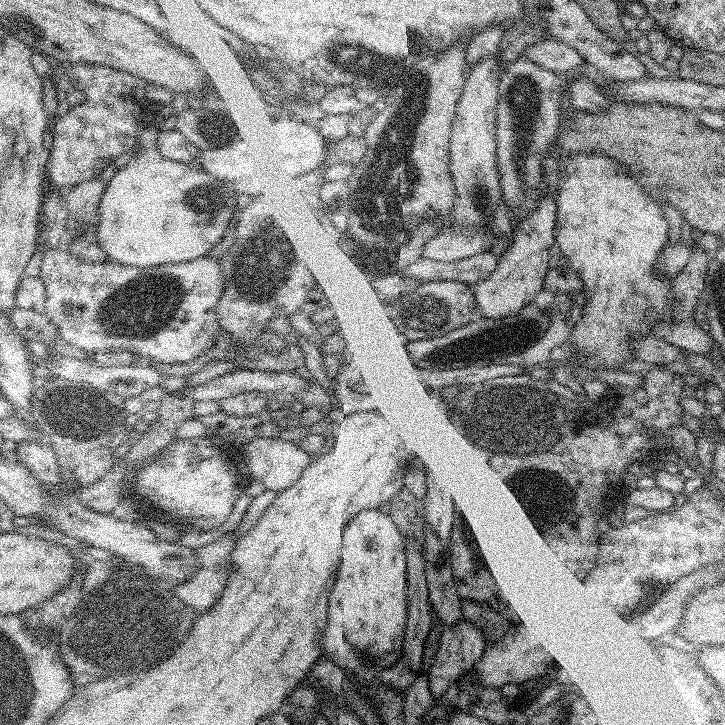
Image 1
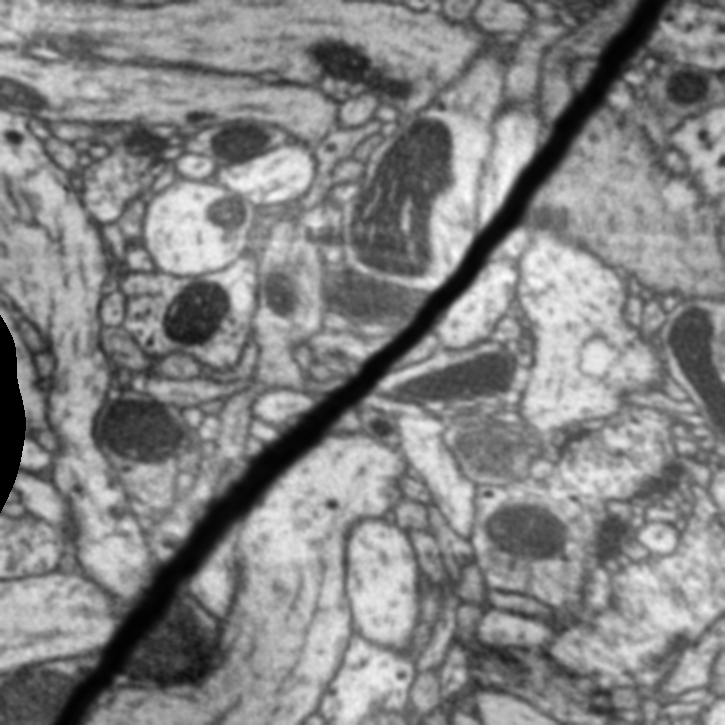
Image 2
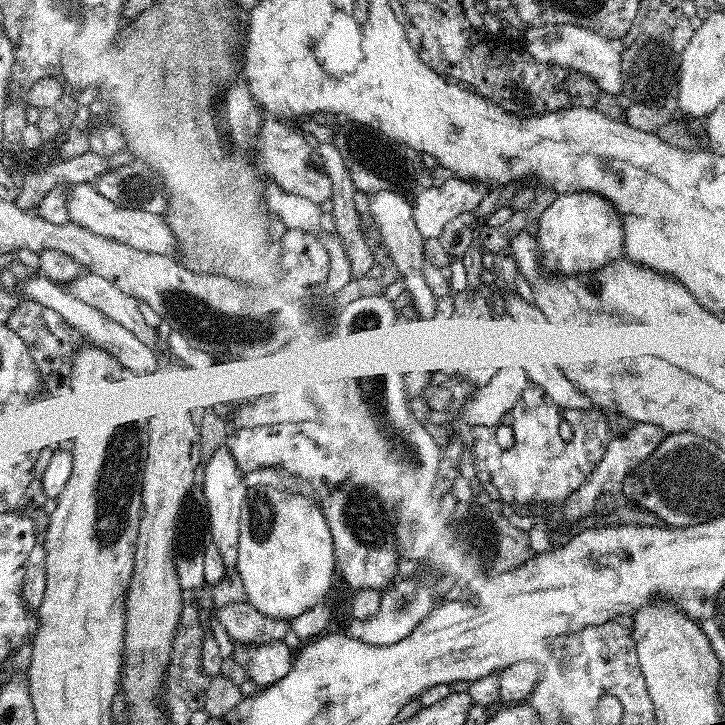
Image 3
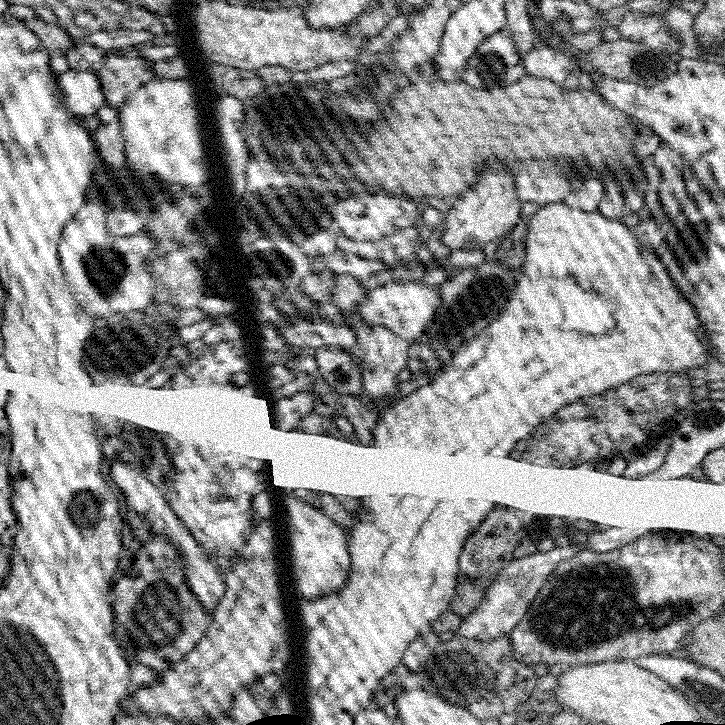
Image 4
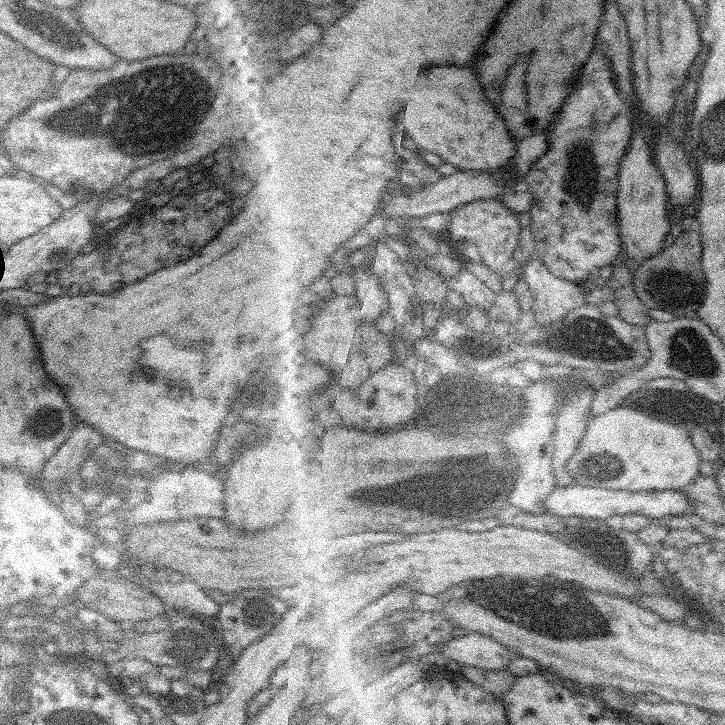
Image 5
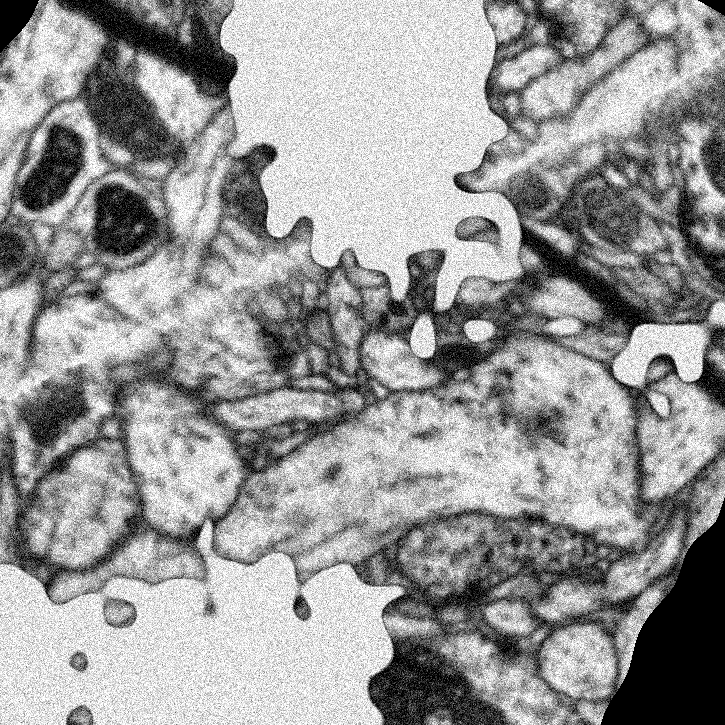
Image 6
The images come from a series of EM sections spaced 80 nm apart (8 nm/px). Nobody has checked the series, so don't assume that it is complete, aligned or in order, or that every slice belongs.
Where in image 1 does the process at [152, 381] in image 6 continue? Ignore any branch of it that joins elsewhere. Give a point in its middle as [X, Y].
[370, 580]

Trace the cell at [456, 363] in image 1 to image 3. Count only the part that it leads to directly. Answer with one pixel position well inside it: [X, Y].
[375, 160]

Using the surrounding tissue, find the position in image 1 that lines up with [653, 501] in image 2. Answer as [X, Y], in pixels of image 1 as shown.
[662, 468]

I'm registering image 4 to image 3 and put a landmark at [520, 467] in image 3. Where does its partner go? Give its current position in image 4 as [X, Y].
[194, 442]

